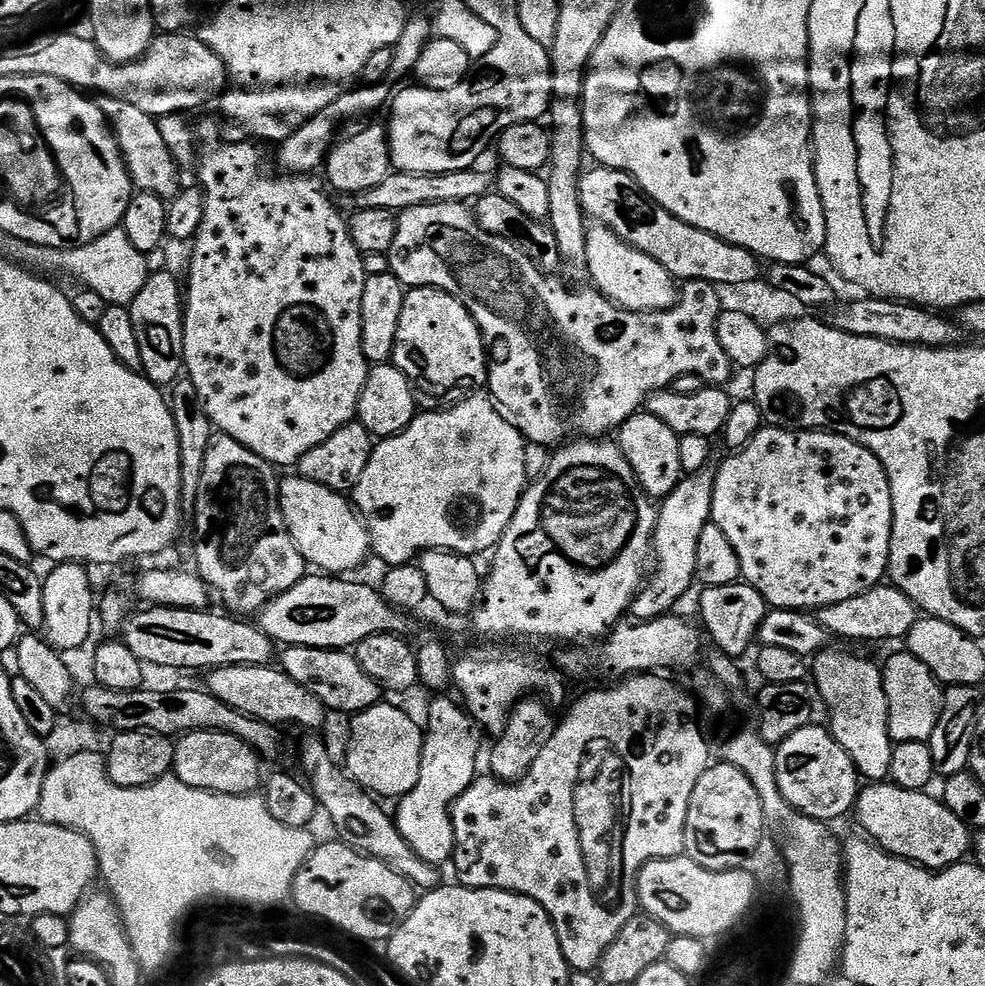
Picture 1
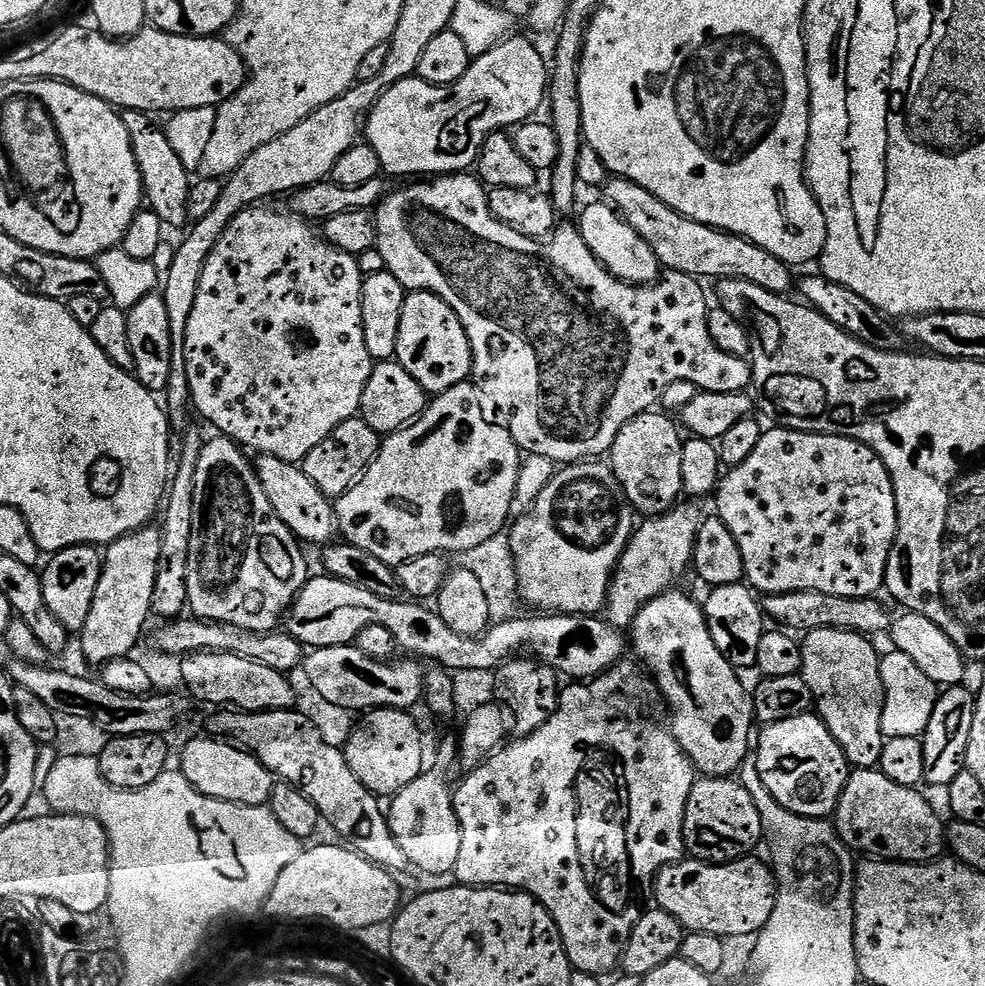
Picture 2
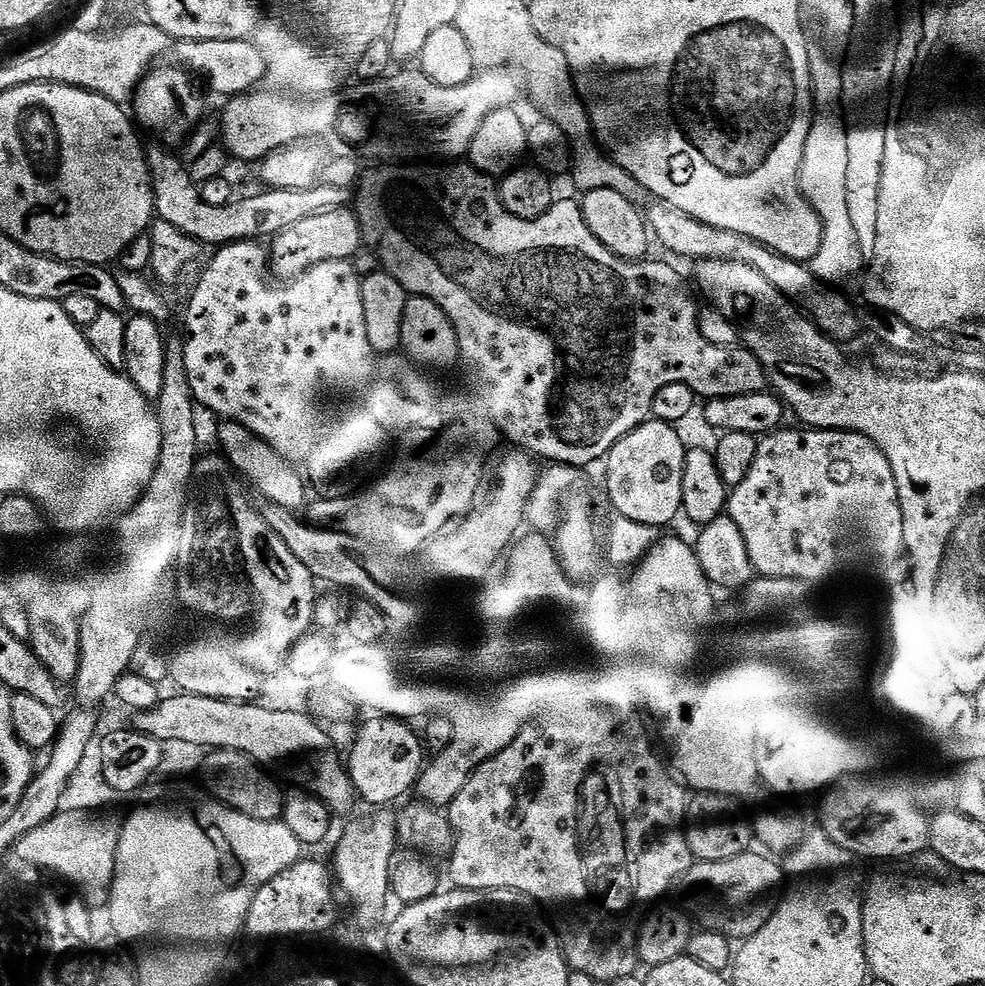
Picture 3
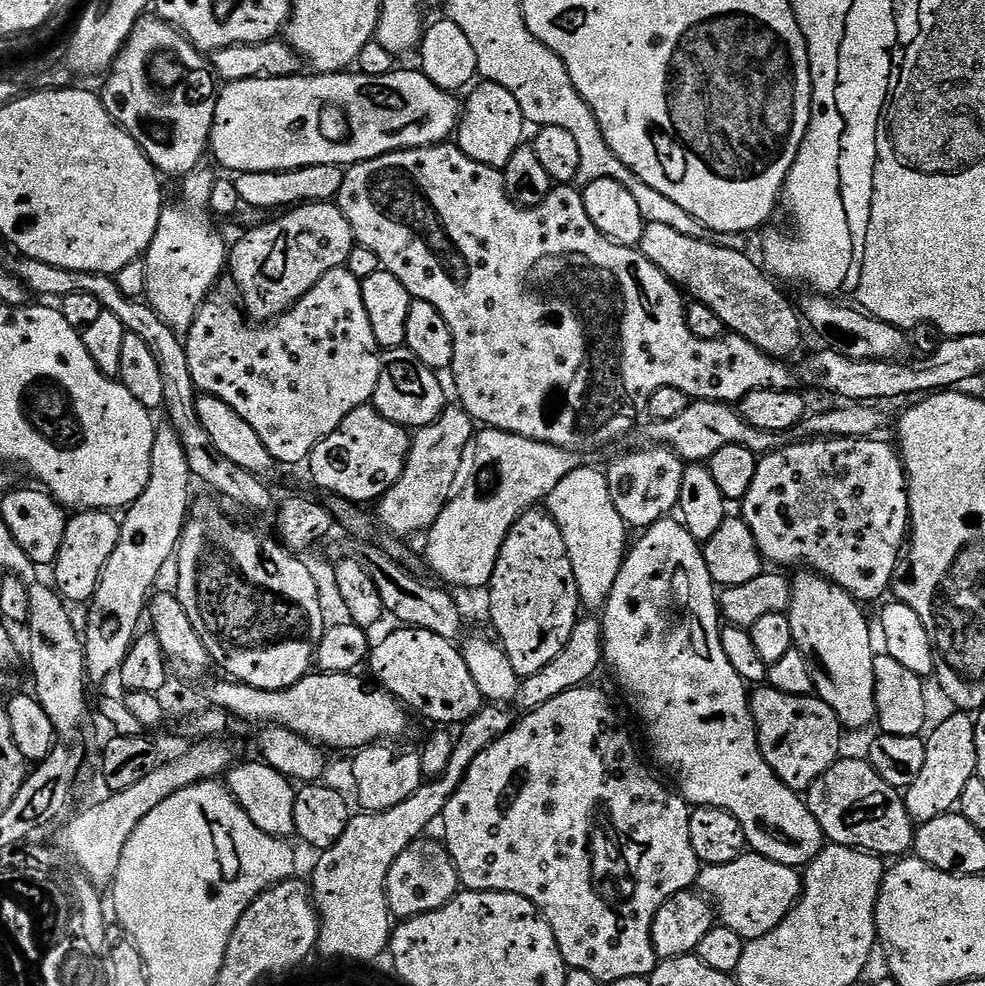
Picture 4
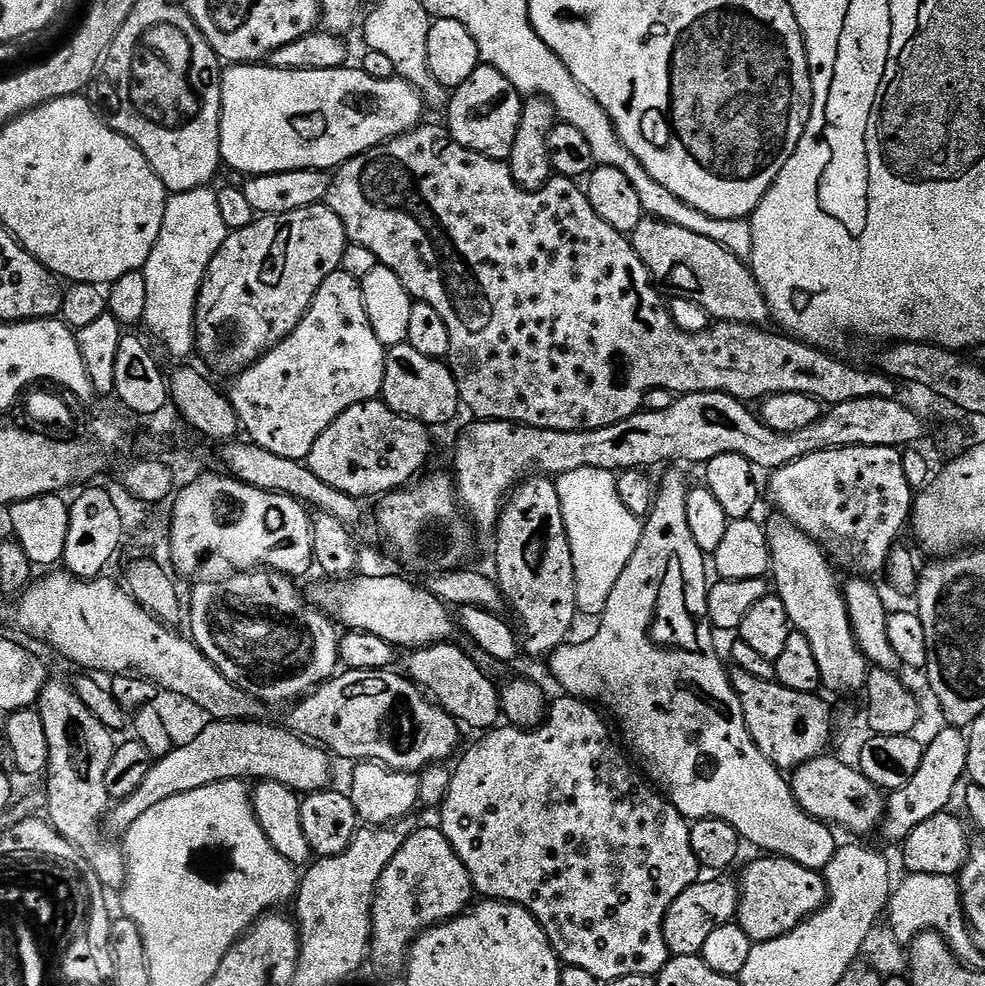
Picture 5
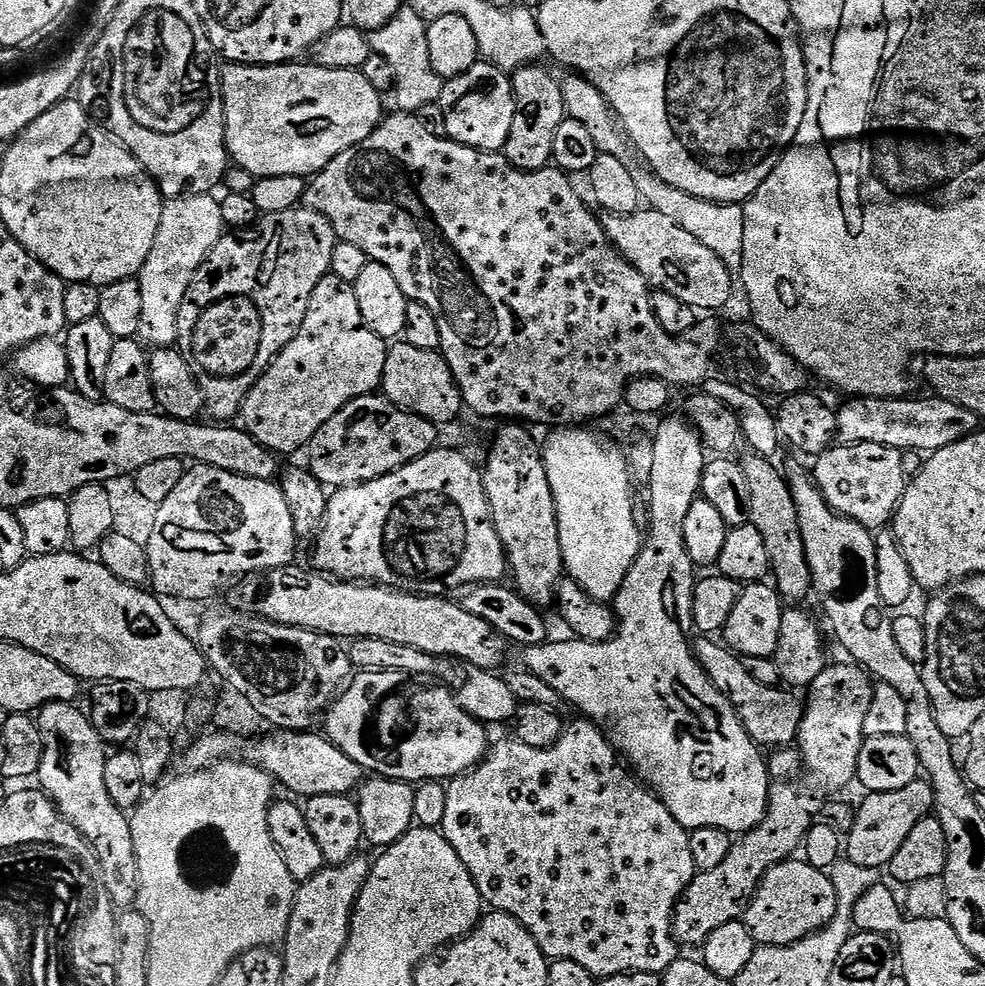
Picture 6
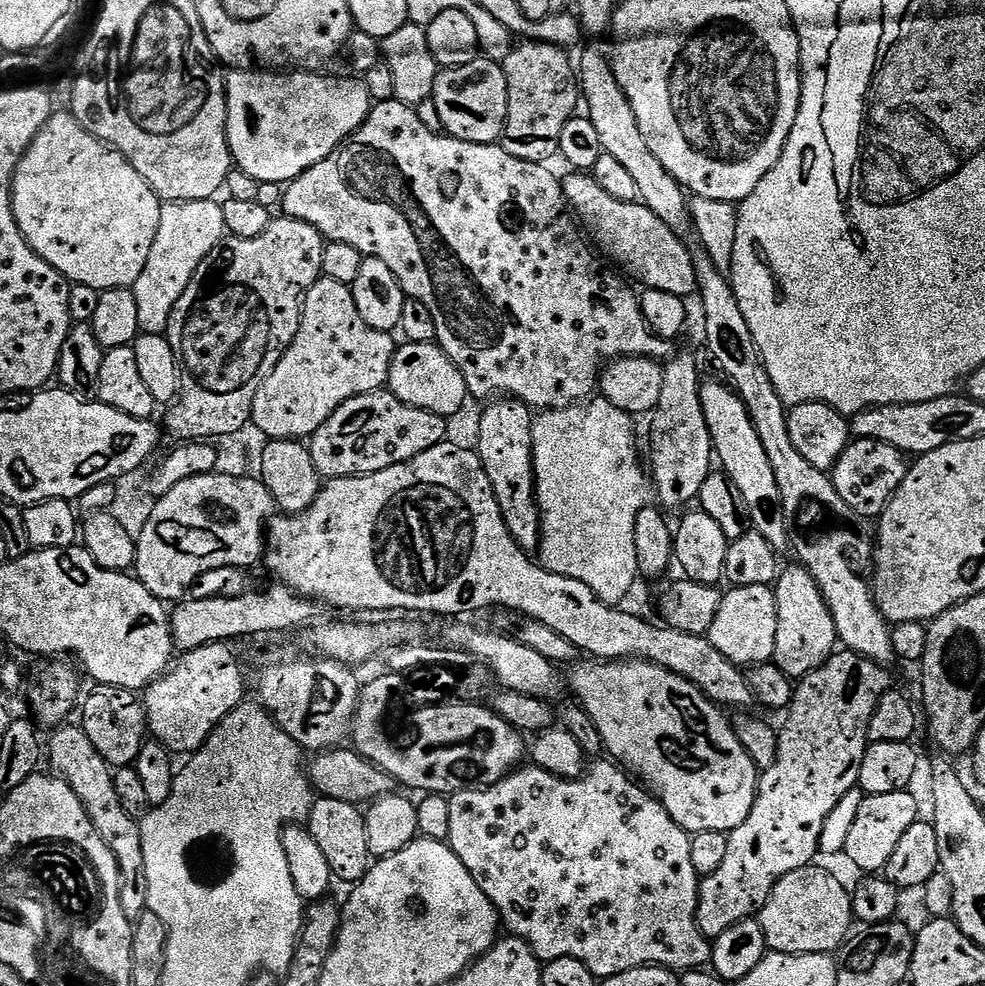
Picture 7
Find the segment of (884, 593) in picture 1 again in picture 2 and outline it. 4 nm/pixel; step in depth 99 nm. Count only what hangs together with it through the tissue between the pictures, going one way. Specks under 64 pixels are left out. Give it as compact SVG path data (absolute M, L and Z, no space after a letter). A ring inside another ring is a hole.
M806 590L805 592L783 592L773 596L765 595L762 603L764 605L764 615L771 623L772 620L776 623L773 625L784 630L791 630L796 634L807 634L819 628L841 628L847 632L860 632L863 636L872 638L875 637L875 632L887 633L891 629L894 619L893 613L888 613L878 601L879 599L876 598L867 600L862 598L838 598L834 594L818 594L814 590Z

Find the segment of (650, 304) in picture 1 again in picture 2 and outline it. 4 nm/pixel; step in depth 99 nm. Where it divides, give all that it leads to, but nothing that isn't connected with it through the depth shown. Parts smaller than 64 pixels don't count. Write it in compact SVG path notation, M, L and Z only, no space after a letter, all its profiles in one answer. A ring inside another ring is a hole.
M607 202L600 204L588 204L584 213L578 219L578 227L586 246L602 262L602 266L610 274L614 274L619 280L625 280L628 284L637 286L651 284L660 279L662 265L660 260L650 250L650 246L628 223L620 217L620 213Z

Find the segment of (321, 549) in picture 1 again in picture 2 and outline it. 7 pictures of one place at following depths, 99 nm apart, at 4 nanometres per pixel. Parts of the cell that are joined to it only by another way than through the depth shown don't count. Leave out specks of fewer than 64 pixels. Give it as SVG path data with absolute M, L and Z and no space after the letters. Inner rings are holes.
M263 454L255 457L254 467L262 482L262 490L266 490L266 498L270 498L270 506L274 506L278 518L282 518L284 525L290 529L297 540L305 545L324 546L337 535L333 501L324 496L322 490L318 490L314 482L310 482L310 478L306 478L303 467L286 462L282 458Z

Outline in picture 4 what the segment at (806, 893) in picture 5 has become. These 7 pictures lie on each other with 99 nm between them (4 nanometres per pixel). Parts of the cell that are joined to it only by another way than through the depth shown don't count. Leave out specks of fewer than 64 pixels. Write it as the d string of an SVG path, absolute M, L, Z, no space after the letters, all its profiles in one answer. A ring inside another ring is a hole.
M745 854L734 862L701 867L695 887L710 901L719 923L747 942L770 934L785 920L800 901L802 876L797 869L770 862L765 856Z

